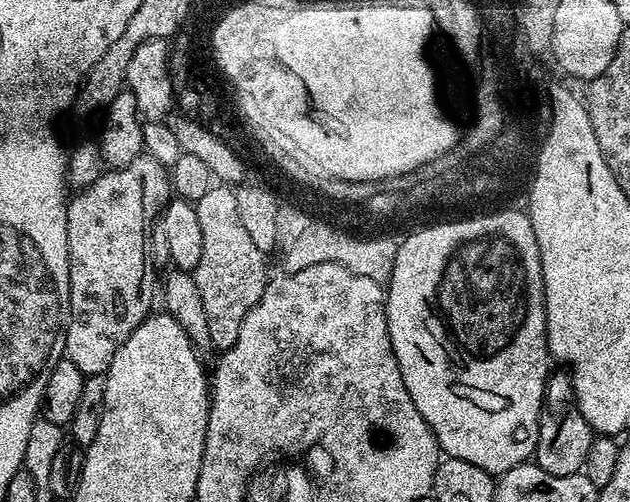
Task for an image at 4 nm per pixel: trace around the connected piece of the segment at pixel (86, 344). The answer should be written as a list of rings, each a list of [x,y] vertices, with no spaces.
[[[140,153],[135,159],[129,161],[124,167],[116,167],[108,170],[100,175],[99,180],[92,187],[80,190],[78,193],[70,196],[67,204],[67,252],[69,253],[69,297],[66,302],[69,304],[69,318],[67,321],[67,350],[66,358],[73,361],[73,365],[77,365],[77,369],[81,369],[84,377],[88,375],[103,375],[107,368],[110,367],[112,361],[115,360],[115,354],[118,353],[119,347],[124,341],[137,330],[148,315],[152,314],[151,298],[157,295],[157,275],[151,271],[147,271],[147,247],[149,248],[149,228],[153,221],[151,218],[158,216],[163,208],[169,202],[169,171],[162,163],[158,163],[156,159],[149,154]]]

